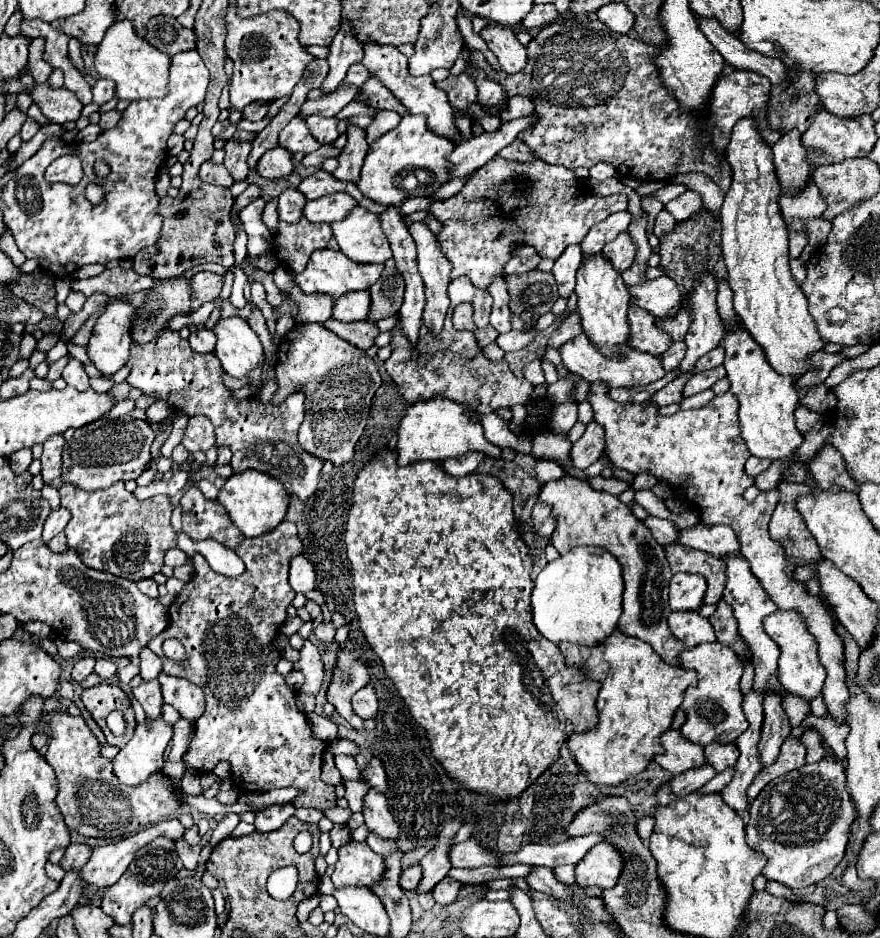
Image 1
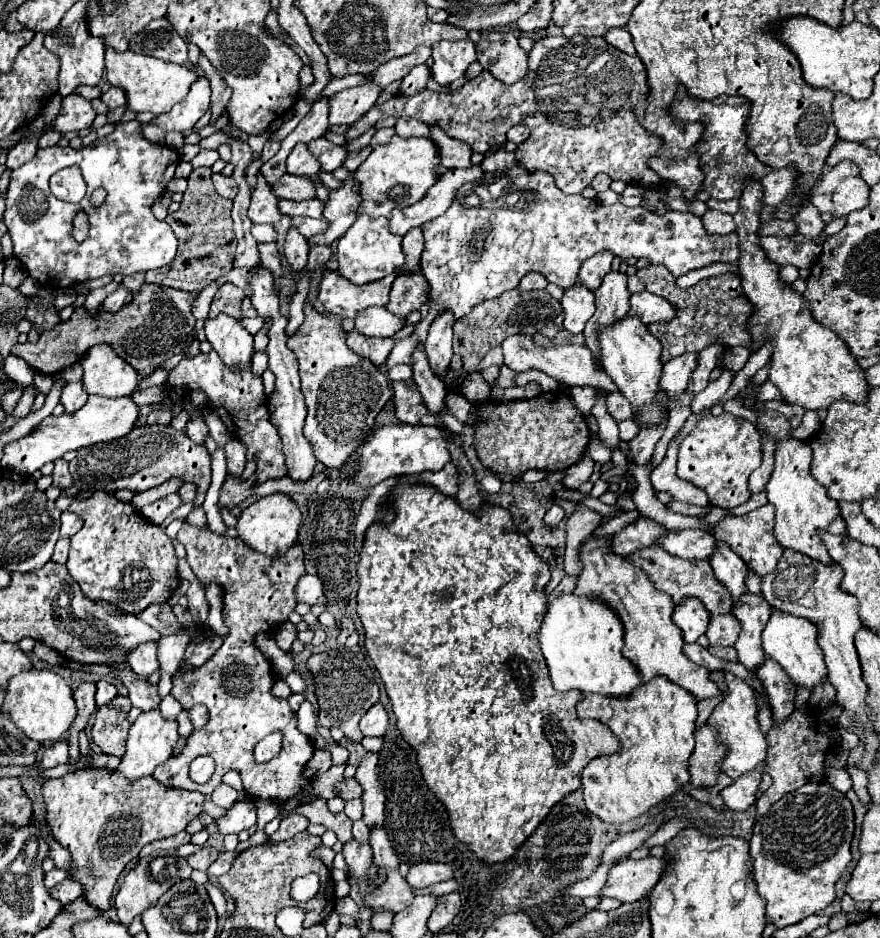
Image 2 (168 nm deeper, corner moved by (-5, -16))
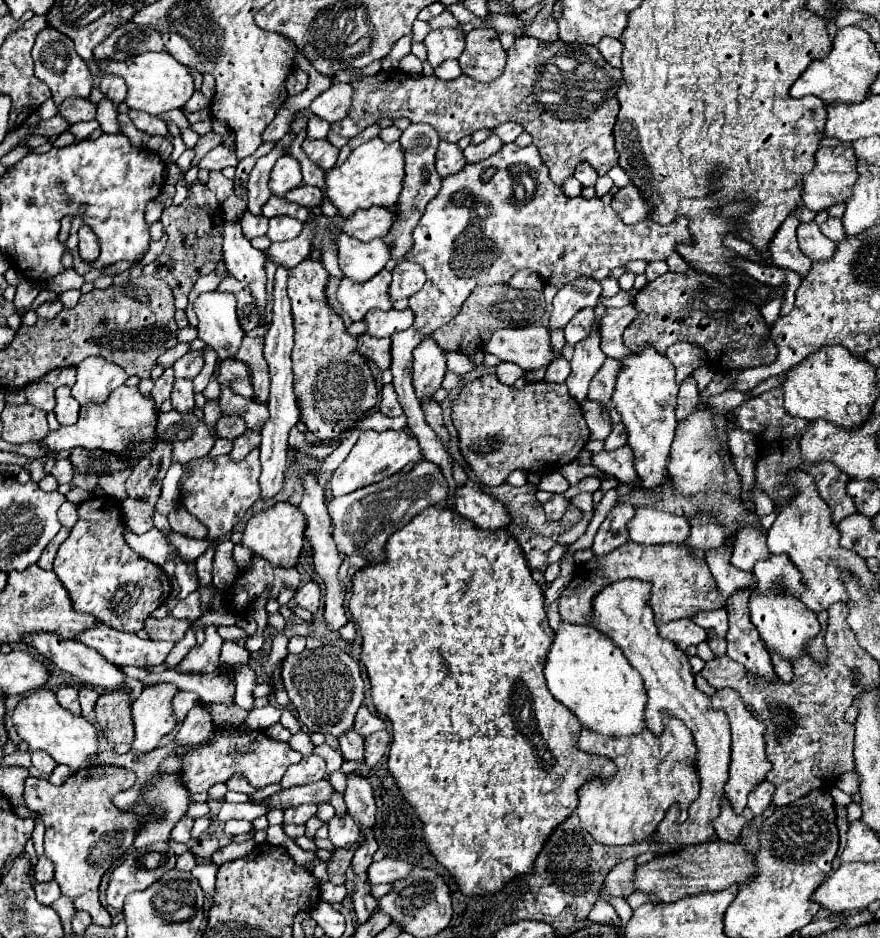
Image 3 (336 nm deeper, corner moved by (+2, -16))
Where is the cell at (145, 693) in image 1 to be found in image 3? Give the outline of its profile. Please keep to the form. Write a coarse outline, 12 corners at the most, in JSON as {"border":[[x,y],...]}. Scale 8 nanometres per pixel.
{"border":[[25,636],[39,654],[87,684],[121,690],[125,674],[75,640]]}

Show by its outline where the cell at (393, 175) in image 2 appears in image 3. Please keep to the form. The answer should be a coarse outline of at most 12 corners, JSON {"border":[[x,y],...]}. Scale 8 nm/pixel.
{"border":[[373,138],[325,174],[343,218],[393,206],[403,188],[399,142]]}

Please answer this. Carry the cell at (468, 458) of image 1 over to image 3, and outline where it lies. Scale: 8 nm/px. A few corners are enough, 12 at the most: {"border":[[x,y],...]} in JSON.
{"border":[[435,464],[327,504],[341,554],[385,562],[387,538],[447,482]]}

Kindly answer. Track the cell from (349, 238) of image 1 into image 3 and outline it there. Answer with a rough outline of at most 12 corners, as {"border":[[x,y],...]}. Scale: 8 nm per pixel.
{"border":[[339,234],[339,268],[367,282],[389,260],[389,246]]}

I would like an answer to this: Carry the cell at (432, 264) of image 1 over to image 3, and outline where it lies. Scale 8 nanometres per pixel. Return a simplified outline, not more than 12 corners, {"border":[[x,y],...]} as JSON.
{"border":[[427,336],[413,350],[413,388],[431,398],[447,370],[443,350]]}

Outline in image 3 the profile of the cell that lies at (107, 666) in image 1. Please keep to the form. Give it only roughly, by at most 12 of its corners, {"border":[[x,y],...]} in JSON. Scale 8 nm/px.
{"border":[[91,688],[79,690],[81,714],[87,716],[93,710],[99,694]]}

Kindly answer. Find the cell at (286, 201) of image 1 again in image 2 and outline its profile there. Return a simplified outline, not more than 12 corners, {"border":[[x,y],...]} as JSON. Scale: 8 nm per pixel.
{"border":[[290,228],[284,240],[284,258],[292,270],[308,260],[308,238]]}

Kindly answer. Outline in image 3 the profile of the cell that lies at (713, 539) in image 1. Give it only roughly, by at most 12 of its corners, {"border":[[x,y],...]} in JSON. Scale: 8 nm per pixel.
{"border":[[635,506],[627,522],[637,544],[683,544],[687,520]]}

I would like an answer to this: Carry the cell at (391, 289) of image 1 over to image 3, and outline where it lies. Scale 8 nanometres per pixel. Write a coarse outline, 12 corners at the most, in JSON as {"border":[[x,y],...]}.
{"border":[[401,260],[393,268],[391,300],[409,298],[425,284],[419,264]]}

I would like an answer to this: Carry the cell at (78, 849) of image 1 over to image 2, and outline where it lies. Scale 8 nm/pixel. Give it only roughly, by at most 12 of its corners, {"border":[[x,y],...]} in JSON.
{"border":[[66,878],[50,890],[62,904],[82,894],[82,884]]}

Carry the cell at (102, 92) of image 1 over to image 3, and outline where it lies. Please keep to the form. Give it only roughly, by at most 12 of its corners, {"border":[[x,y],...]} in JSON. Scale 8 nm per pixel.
{"border":[[103,74],[99,90],[115,104],[125,100],[123,78]]}

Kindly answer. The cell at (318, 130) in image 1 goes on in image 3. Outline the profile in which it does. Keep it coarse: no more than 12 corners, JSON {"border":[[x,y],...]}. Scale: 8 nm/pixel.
{"border":[[325,138],[303,142],[303,150],[325,172],[335,166],[337,150]]}

